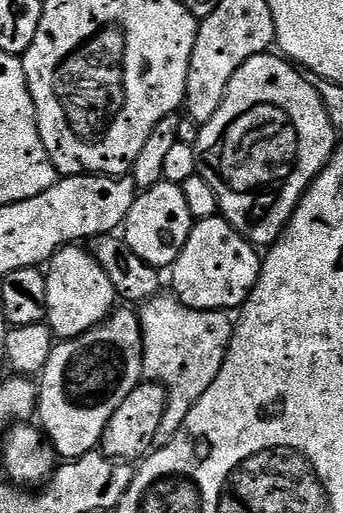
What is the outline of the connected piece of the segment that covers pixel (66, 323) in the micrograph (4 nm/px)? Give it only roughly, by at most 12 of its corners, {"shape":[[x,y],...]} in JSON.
{"shape":[[85,246],[48,264],[46,322],[59,340],[109,320],[116,294]]}

